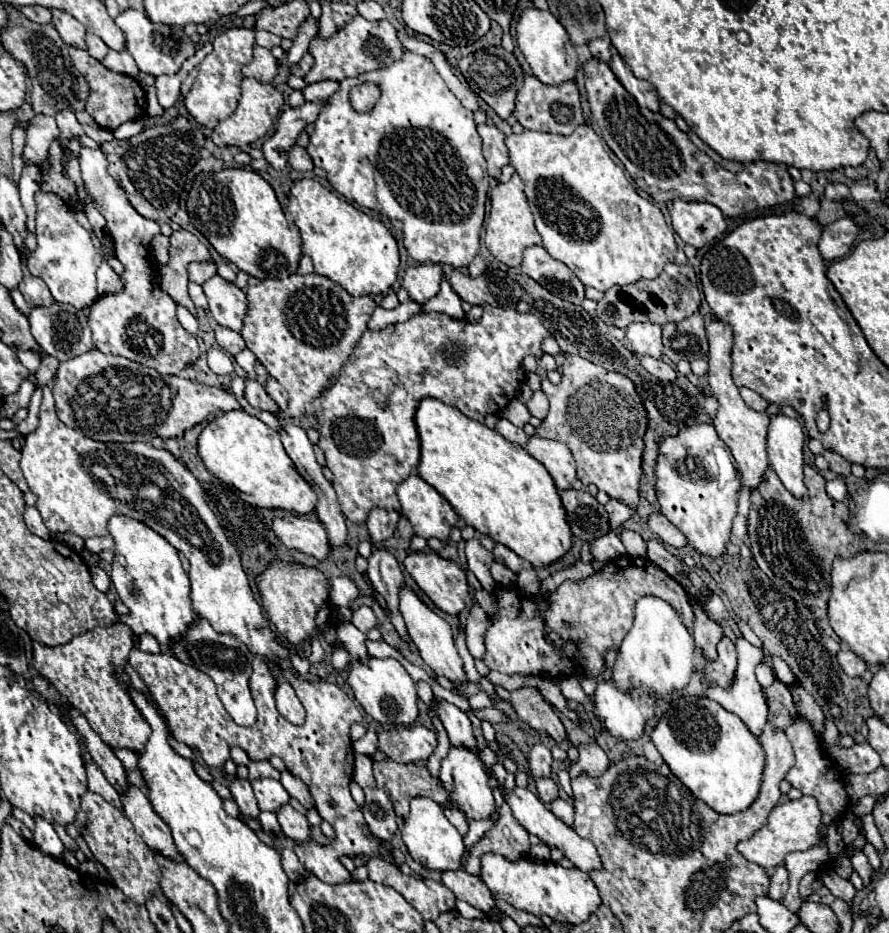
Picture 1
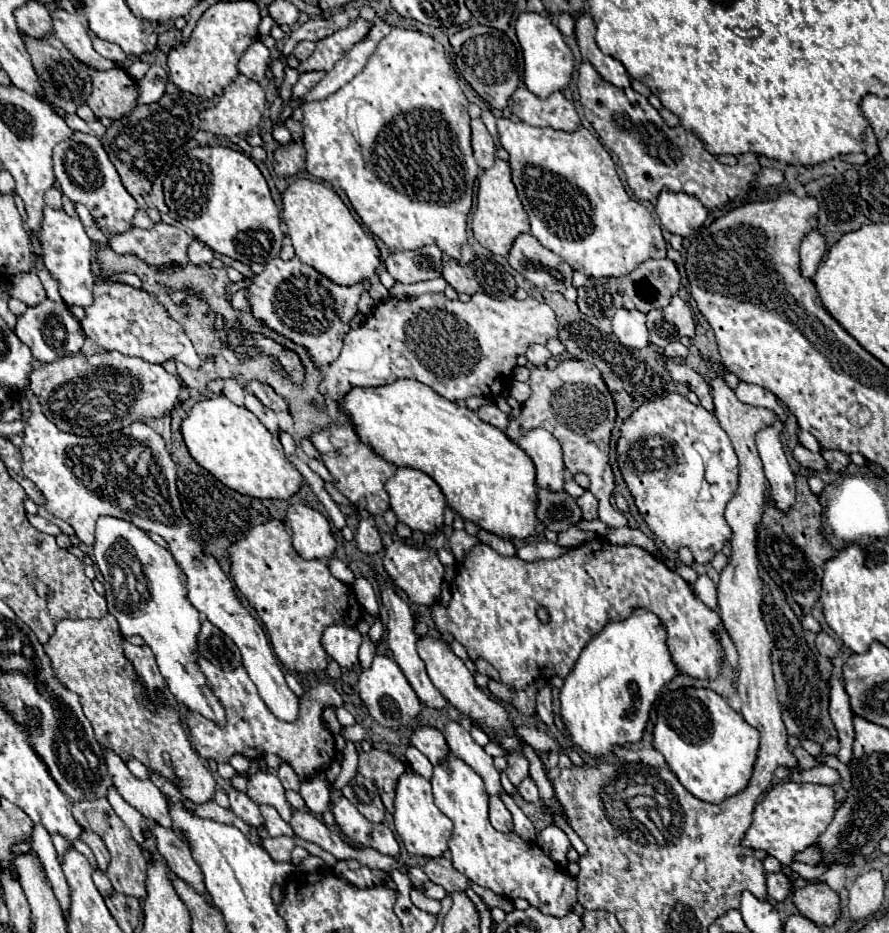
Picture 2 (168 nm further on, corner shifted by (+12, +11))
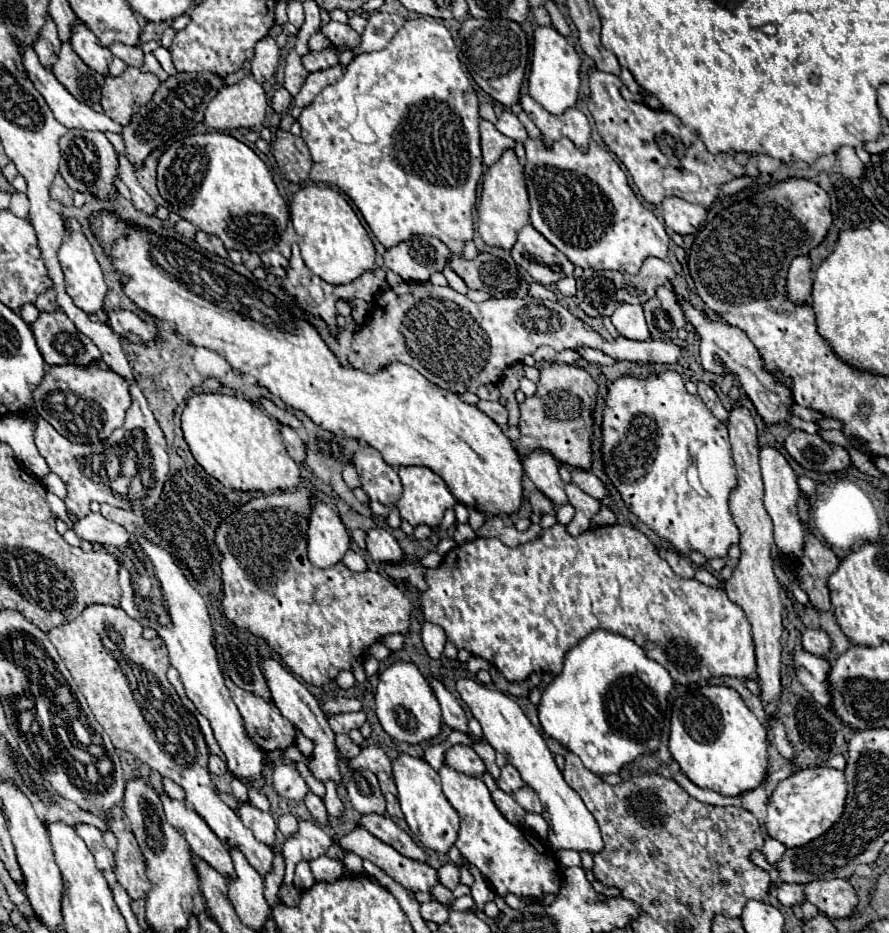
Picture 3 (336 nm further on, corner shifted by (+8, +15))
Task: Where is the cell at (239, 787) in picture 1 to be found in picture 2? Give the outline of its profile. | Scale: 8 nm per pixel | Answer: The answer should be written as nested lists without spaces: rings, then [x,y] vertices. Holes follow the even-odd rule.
[[[230,788],[228,798],[230,798],[230,808],[232,808],[232,812],[234,812],[236,816],[240,816],[248,826],[252,826],[252,828],[264,826],[264,818],[262,818],[262,814],[260,814],[258,806],[256,806],[246,794]]]

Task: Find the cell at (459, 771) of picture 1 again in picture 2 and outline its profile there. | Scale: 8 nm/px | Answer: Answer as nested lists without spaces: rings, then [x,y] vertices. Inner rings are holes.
[[[454,754],[448,756],[446,764],[434,768],[432,792],[436,806],[454,822],[450,838],[452,864],[472,882],[492,890],[508,900],[524,898],[534,908],[550,916],[566,916],[576,906],[576,878],[568,876],[554,860],[550,860],[538,844],[522,840],[518,834],[498,832],[488,820],[488,794],[482,778]]]

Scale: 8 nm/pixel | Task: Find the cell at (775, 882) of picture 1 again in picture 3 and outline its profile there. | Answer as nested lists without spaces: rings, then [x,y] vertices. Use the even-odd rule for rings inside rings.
[[[782,882],[774,892],[776,892],[776,898],[780,900],[780,904],[784,904],[784,906],[794,906],[794,904],[804,902],[804,886],[802,884]]]

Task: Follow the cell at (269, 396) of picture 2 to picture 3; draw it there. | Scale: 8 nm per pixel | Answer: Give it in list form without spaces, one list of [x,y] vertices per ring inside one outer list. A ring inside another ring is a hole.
[[[260,398],[260,404],[266,408],[266,412],[274,418],[274,420],[278,420],[278,422],[282,422],[282,424],[288,424],[288,426],[292,426],[292,428],[300,428],[302,426],[302,422],[294,416],[294,414],[290,414],[288,410],[284,410],[284,408],[278,408],[272,400],[268,400],[268,398]]]

